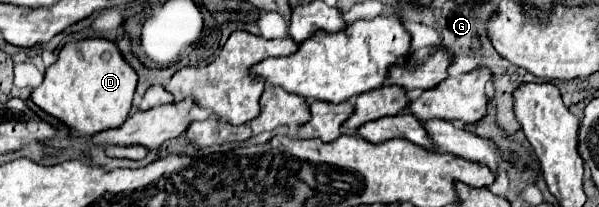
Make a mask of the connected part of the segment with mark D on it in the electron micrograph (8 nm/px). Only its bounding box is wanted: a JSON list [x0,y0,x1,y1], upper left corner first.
[31,38,137,136]

